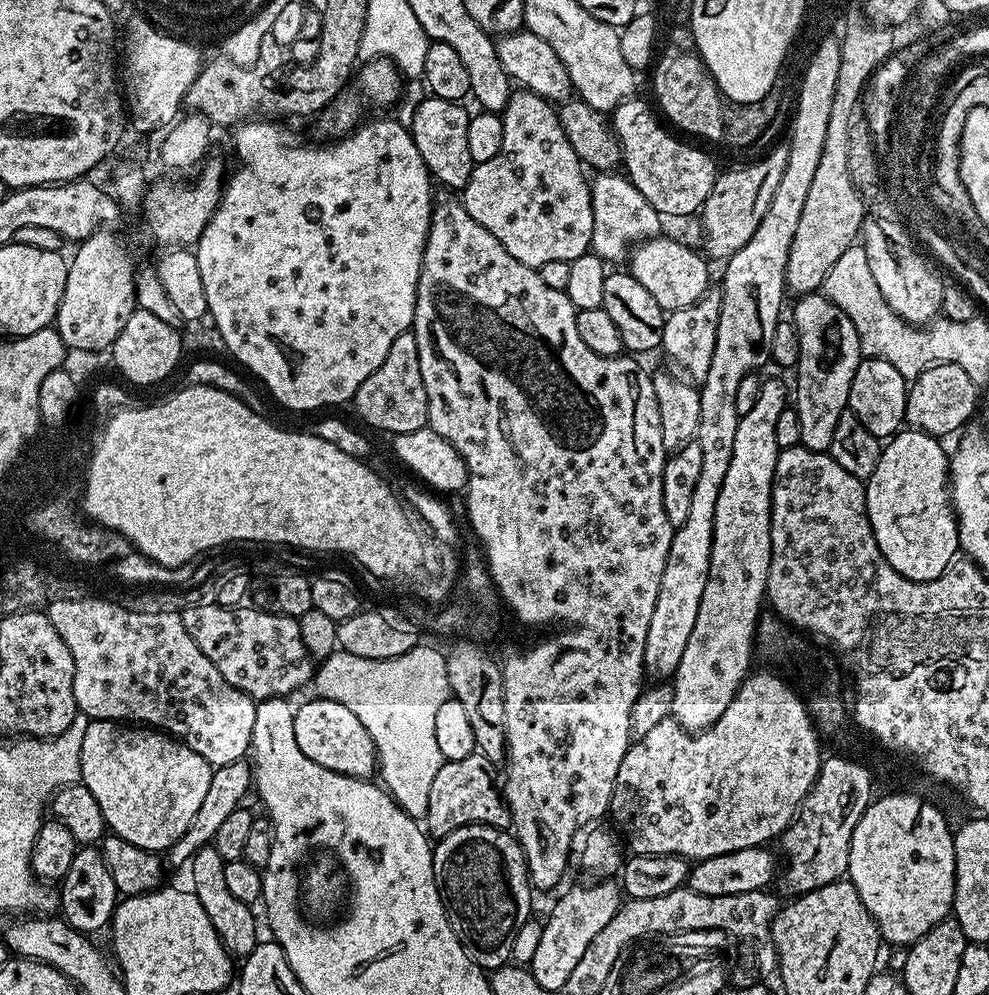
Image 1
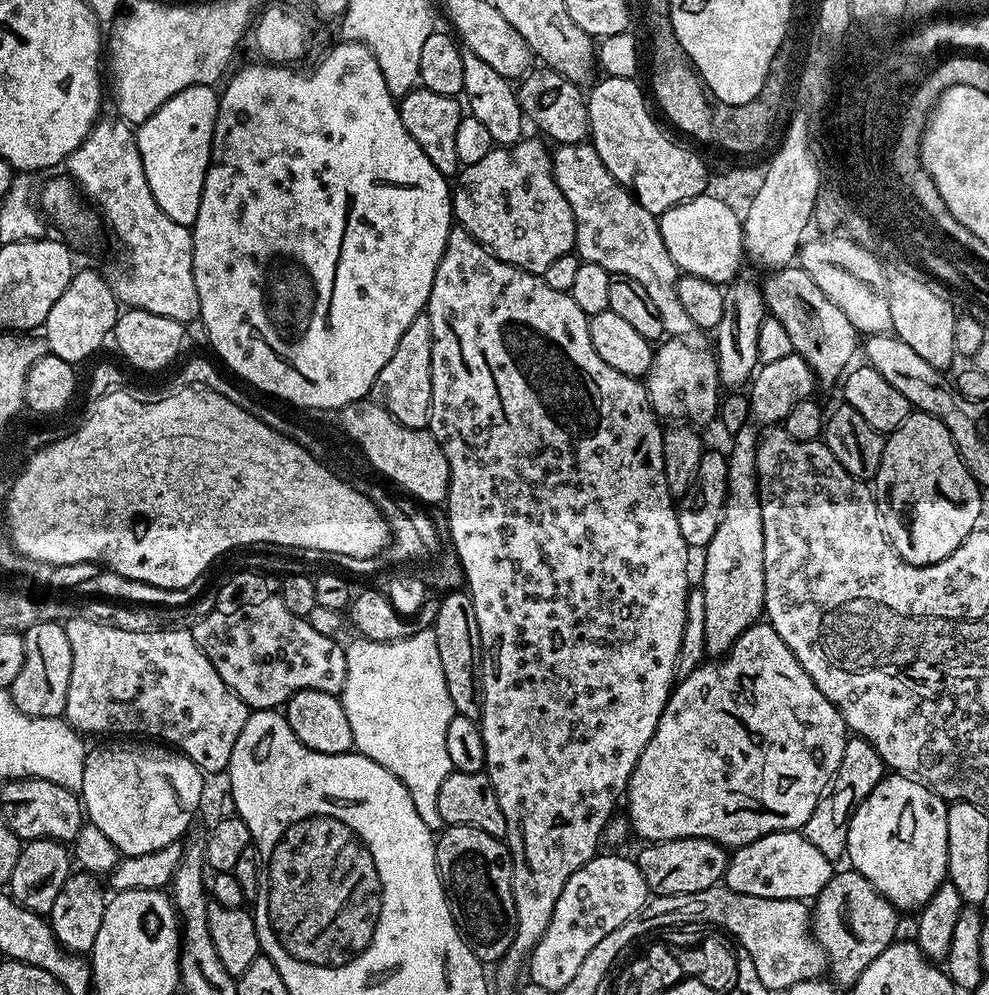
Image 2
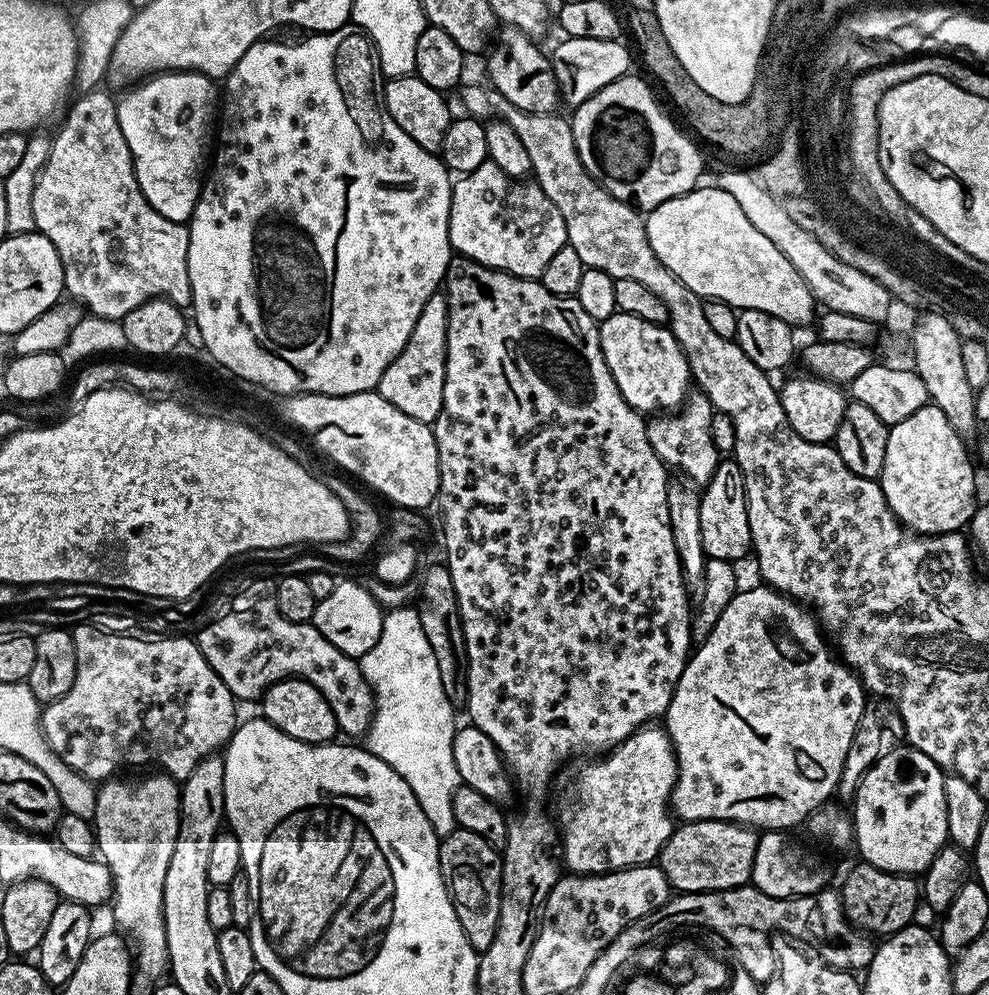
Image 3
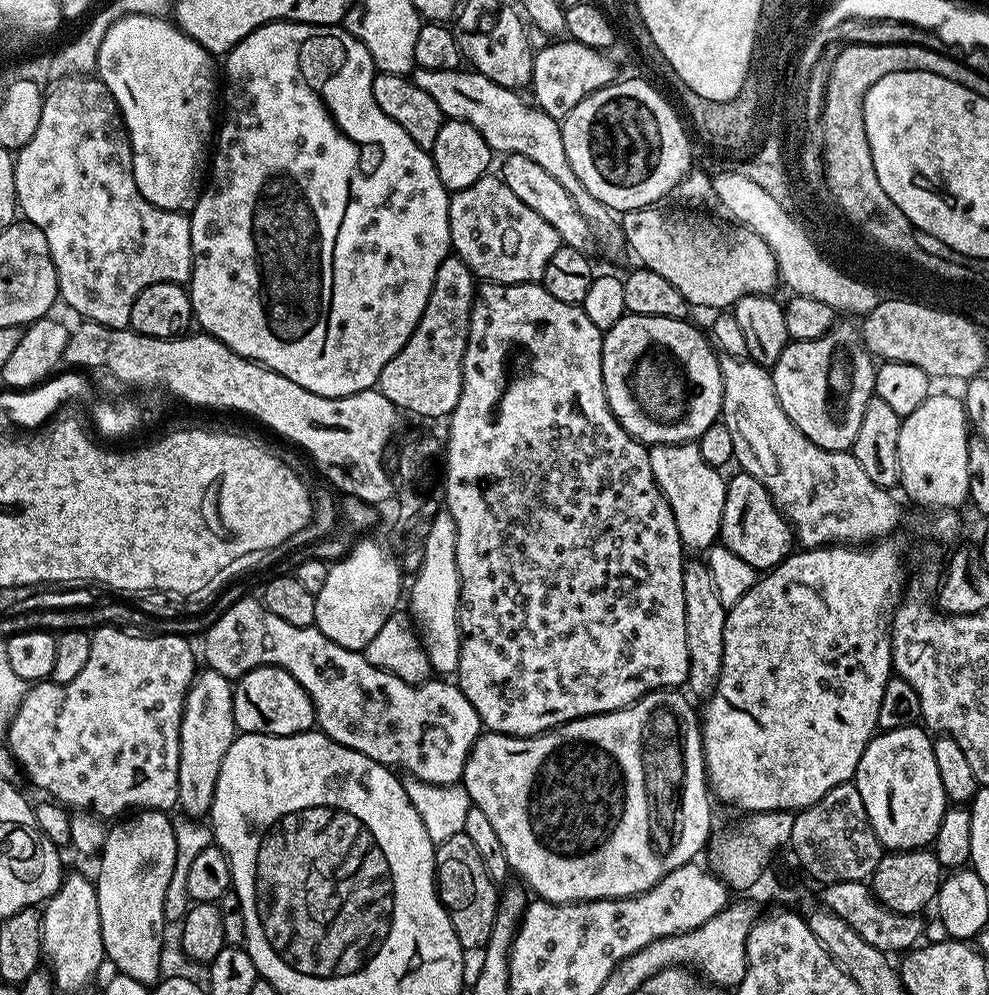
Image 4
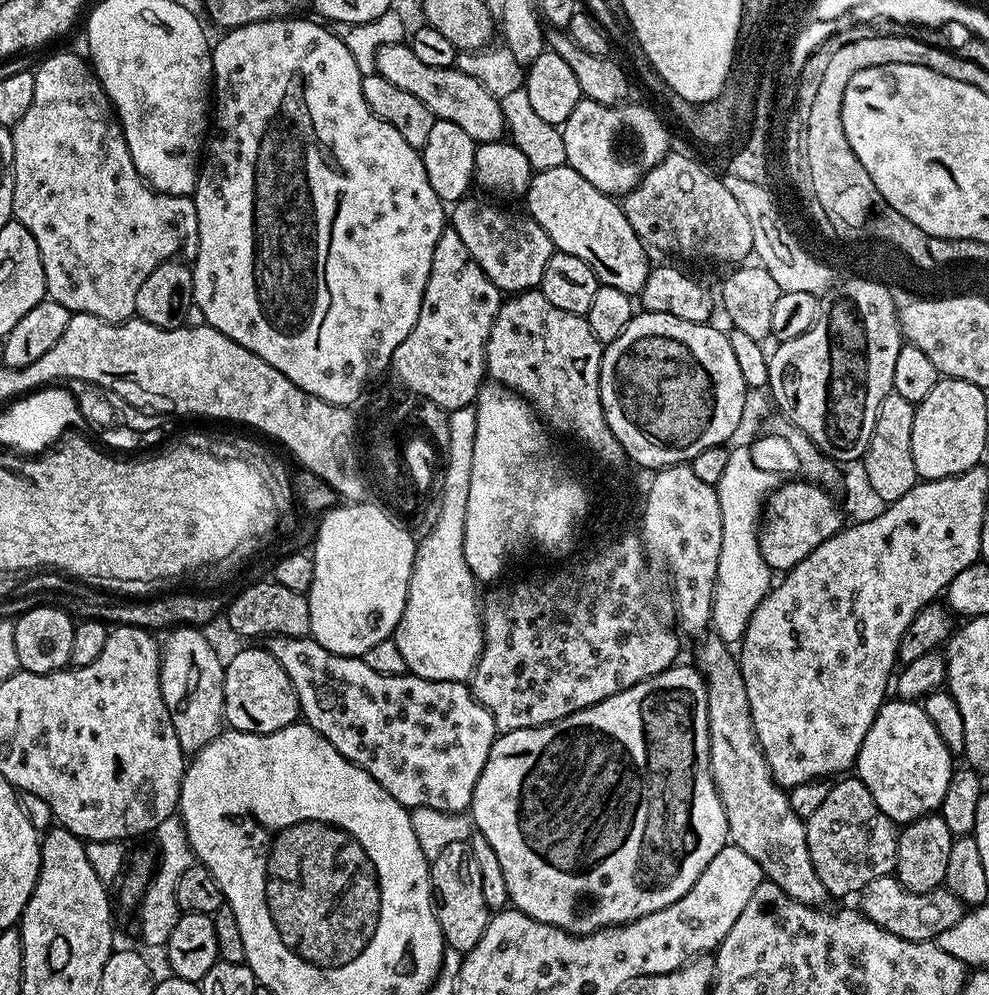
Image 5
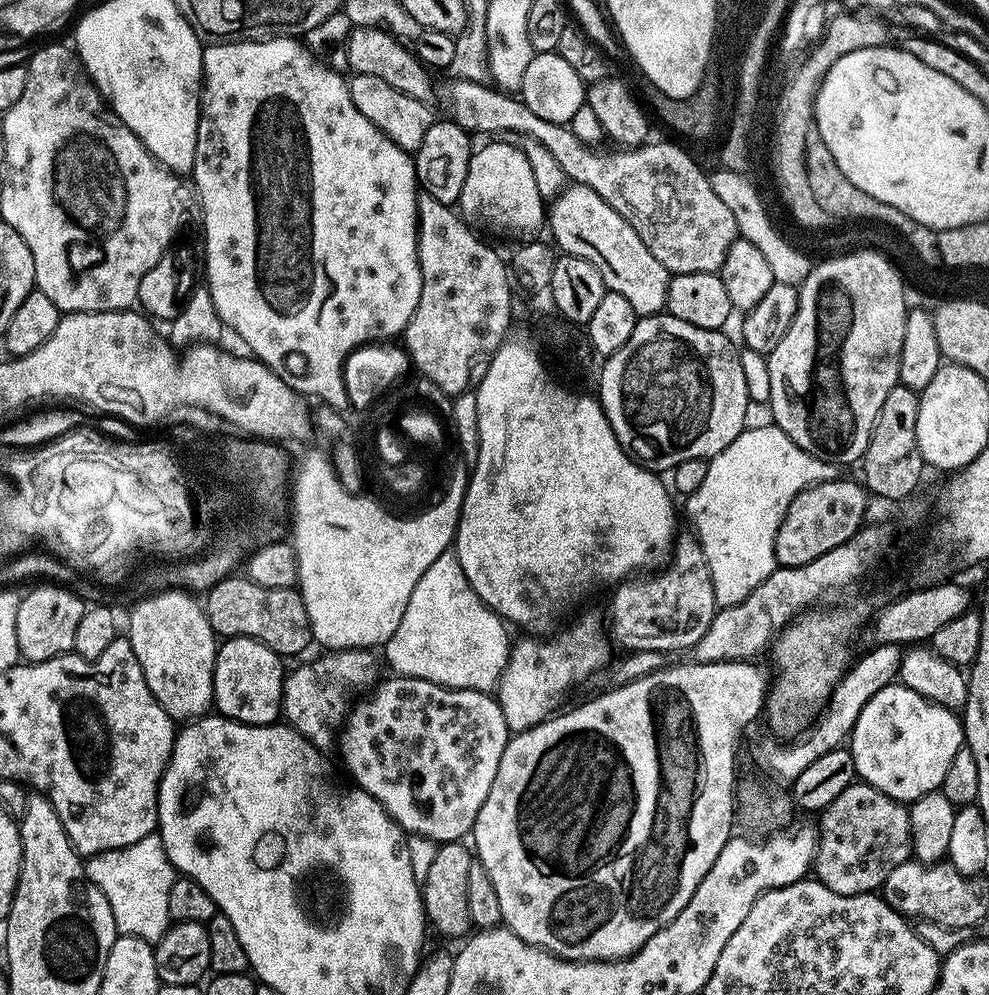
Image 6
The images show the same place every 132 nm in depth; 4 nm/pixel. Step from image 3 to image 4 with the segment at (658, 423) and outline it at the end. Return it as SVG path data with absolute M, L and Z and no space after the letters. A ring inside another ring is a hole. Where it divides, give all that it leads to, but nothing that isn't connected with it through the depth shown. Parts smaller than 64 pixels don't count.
M699 443L691 444L654 444L648 448L648 457L650 458L650 470L656 479L656 487L666 498L670 510L674 514L674 522L678 526L680 541L685 549L700 554L713 547L717 543L722 526L722 506L726 506L726 476L721 469L710 466L706 458L702 458L702 450Z

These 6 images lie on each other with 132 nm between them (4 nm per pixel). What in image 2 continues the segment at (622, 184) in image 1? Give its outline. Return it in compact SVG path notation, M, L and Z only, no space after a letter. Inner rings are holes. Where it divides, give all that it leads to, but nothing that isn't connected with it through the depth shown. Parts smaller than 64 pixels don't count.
M590 142L556 144L552 152L552 173L562 190L562 198L570 202L570 210L576 223L576 247L581 261L597 264L609 274L634 278L646 290L650 302L654 302L658 314L662 314L662 326L669 337L691 337L697 331L690 322L682 302L678 302L678 269L662 242L660 222L650 210L643 208L636 197L623 188L602 166L602 158Z

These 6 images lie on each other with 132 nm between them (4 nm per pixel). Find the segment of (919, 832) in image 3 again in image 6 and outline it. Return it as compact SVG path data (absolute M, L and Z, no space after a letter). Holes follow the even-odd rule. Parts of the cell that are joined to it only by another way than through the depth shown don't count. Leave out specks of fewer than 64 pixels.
M899 682L890 683L878 690L878 694L874 694L874 698L862 706L862 714L858 714L858 722L854 722L850 737L857 777L905 806L922 798L922 794L940 789L946 778L946 769L950 767L954 754L958 754L962 747L965 747L965 743L961 717L951 708L943 708L922 698L922 694L914 694L914 690Z

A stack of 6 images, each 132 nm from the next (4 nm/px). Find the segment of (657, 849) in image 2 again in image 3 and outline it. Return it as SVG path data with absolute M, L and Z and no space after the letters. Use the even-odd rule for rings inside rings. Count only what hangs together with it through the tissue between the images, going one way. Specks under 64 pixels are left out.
M724 820L685 821L673 829L658 857L658 867L679 893L714 892L745 887L752 879L759 835L747 825Z

